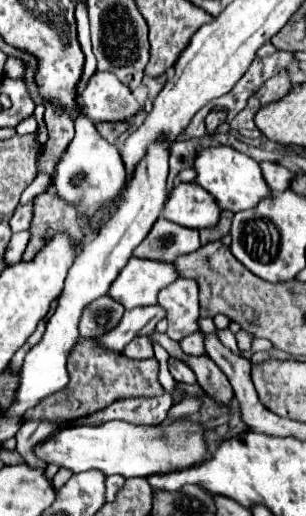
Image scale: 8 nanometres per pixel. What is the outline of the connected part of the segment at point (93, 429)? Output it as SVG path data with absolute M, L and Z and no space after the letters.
M113 420L101 426L63 428L55 436L37 442L33 450L45 460L45 464L55 464L71 472L99 468L105 476L121 474L123 478L183 470L205 458L203 428L197 422L185 420L169 426L135 426L123 420Z

